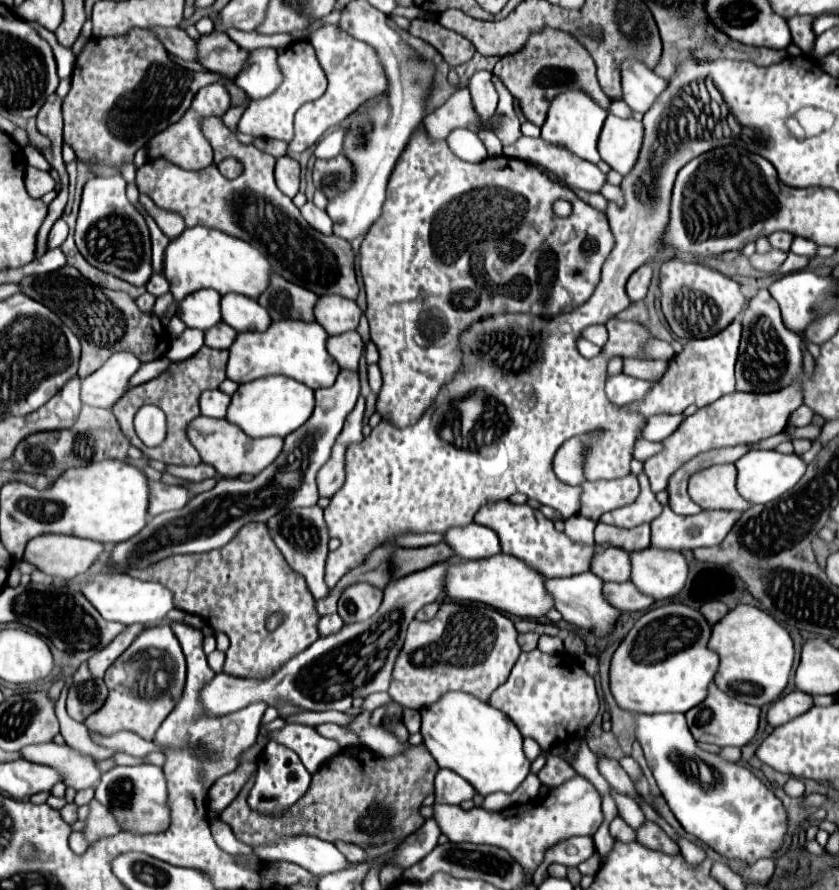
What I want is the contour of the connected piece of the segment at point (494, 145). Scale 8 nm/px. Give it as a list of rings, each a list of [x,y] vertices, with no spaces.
[[[483,130],[483,132],[479,134],[479,138],[483,140],[483,144],[485,144],[489,156],[501,156],[501,154],[503,154],[503,146],[501,146],[499,138],[491,134],[491,130]]]

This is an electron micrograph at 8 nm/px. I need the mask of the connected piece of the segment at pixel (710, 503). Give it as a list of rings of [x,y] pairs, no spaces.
[[[721,464],[701,470],[689,480],[689,496],[703,510],[737,510],[745,512],[751,504],[735,488],[735,464]]]

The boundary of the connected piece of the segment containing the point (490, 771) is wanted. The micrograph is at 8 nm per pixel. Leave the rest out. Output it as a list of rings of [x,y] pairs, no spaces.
[[[449,692],[445,694],[439,702],[431,704],[429,708],[421,710],[421,734],[423,734],[423,744],[435,758],[435,762],[441,768],[449,768],[457,772],[461,778],[465,778],[481,796],[493,794],[493,792],[515,792],[517,786],[529,776],[531,772],[531,760],[527,760],[523,752],[523,736],[517,730],[517,726],[497,708],[465,694],[465,692]]]

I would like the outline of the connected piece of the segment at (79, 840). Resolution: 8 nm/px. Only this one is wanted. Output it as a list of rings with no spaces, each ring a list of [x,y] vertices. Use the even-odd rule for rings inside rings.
[[[73,832],[69,838],[69,846],[73,852],[82,855],[88,849],[88,844],[81,832]]]

